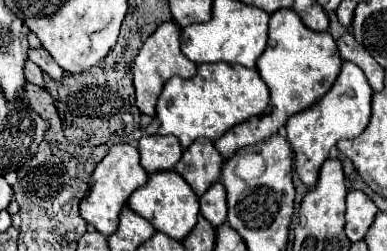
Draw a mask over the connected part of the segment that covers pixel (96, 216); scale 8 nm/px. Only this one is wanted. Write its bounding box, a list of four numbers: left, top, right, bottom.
[80,145,148,235]

